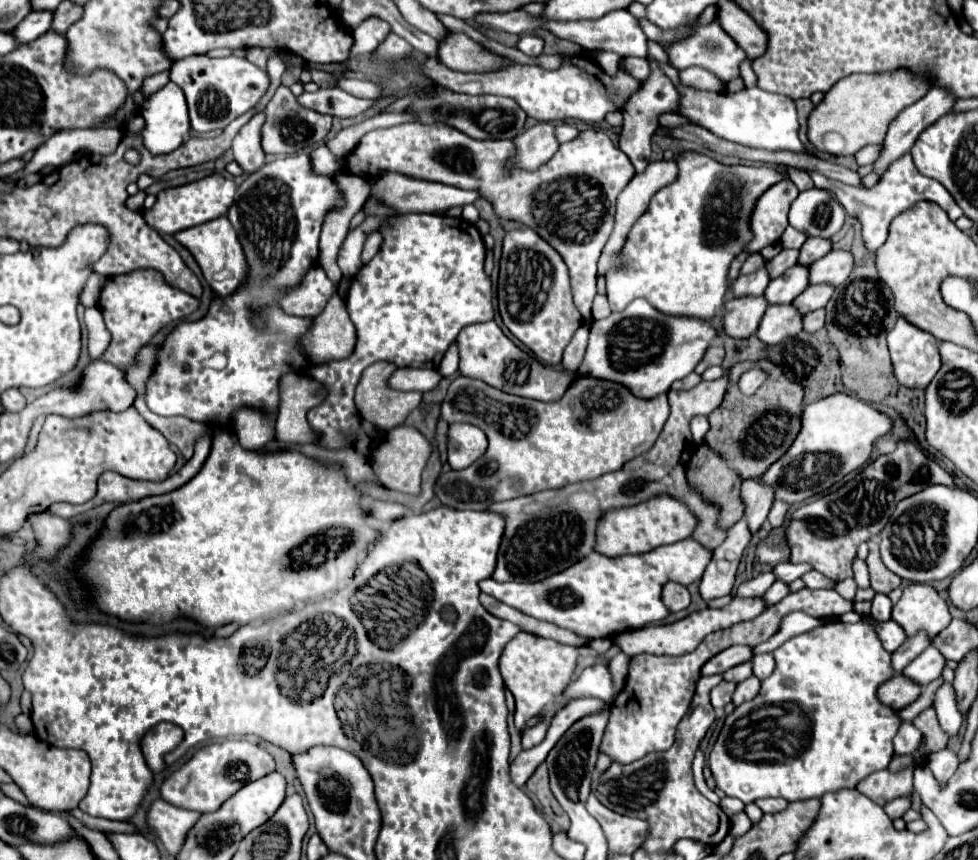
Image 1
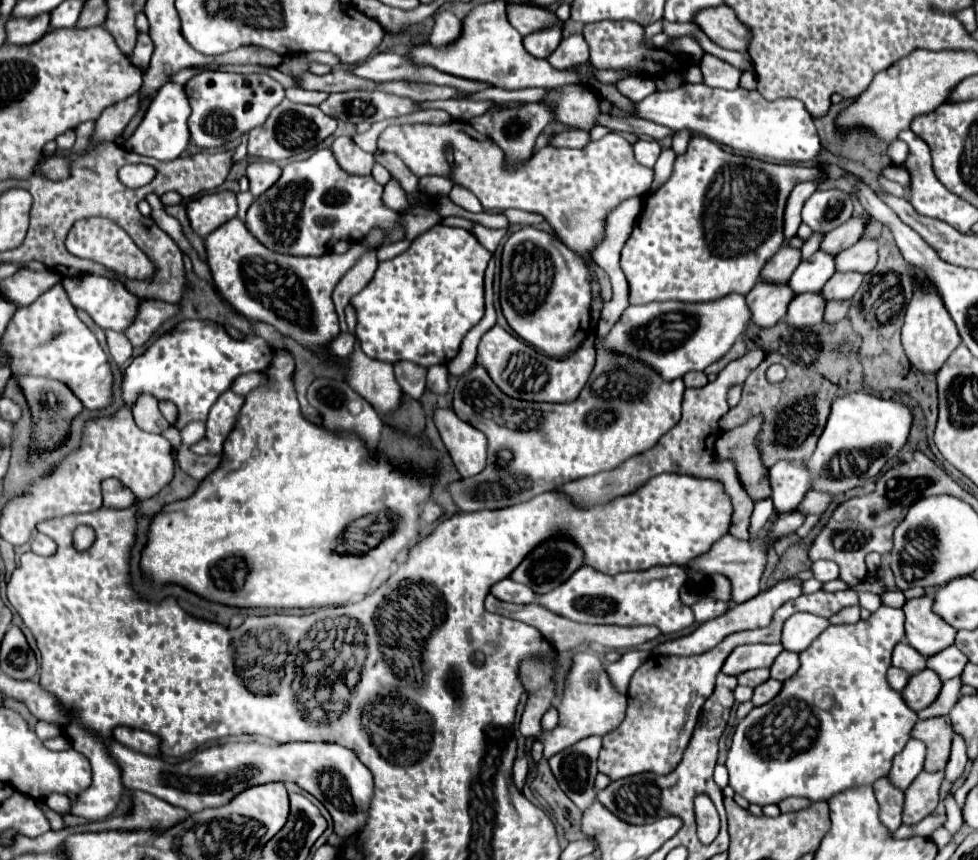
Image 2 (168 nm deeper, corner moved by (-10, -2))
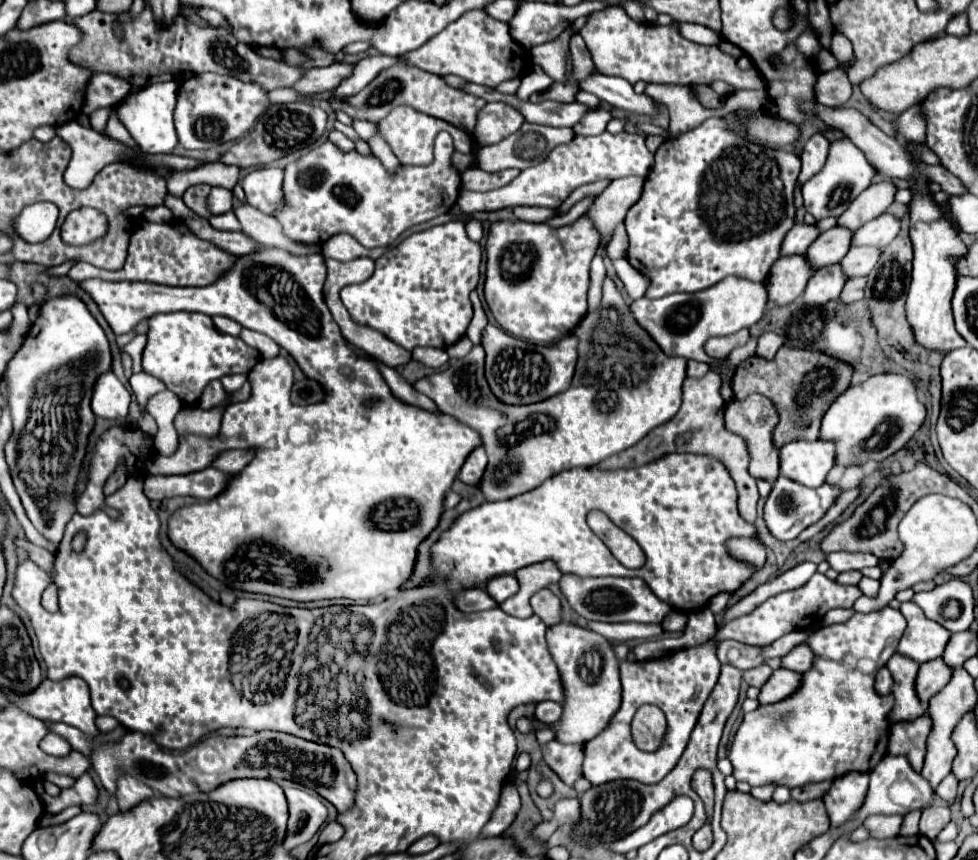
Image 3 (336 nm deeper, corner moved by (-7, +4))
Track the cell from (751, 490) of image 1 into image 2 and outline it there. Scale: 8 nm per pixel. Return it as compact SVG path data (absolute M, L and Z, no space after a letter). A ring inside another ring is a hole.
M781 460L769 468L769 482L775 514L785 514L785 510L795 510L809 492L811 478L803 462Z

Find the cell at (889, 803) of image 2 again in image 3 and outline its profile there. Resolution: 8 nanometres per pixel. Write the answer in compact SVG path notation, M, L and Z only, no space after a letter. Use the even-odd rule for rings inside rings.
M868 816L864 828L870 832L870 838L894 838L900 834L902 816Z

